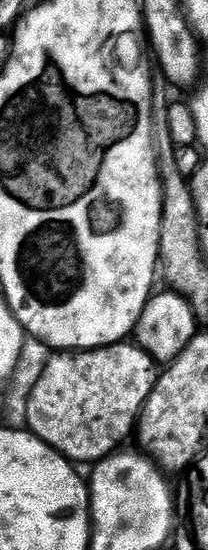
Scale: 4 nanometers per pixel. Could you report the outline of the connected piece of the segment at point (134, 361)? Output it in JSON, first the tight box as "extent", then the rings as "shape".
{"extent":[26,341,158,464],"shape":[[[131,341],[116,342],[97,350],[56,352],[49,357],[28,398],[26,426],[50,448],[73,464],[95,464],[107,458],[128,437],[133,437],[150,392],[154,392],[158,377],[158,363],[142,347]]]}

